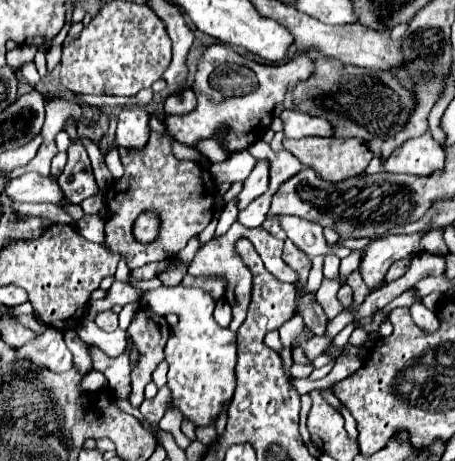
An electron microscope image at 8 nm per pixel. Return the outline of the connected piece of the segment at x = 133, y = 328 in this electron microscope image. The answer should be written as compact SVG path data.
M138 308L128 326L128 334L140 352L140 362L132 370L130 404L140 406L144 402L144 388L152 382L152 372L164 360L164 346L170 338L170 326L164 316L158 316L148 308Z

